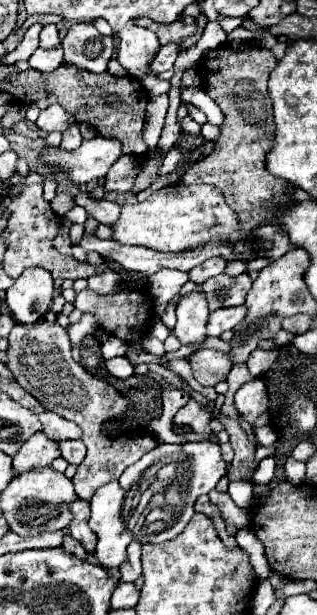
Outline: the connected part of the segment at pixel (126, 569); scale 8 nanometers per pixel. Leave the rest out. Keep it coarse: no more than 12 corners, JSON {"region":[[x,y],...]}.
{"region":[[141,545],[128,546],[128,562],[120,568],[122,582],[134,582],[142,572]]}

